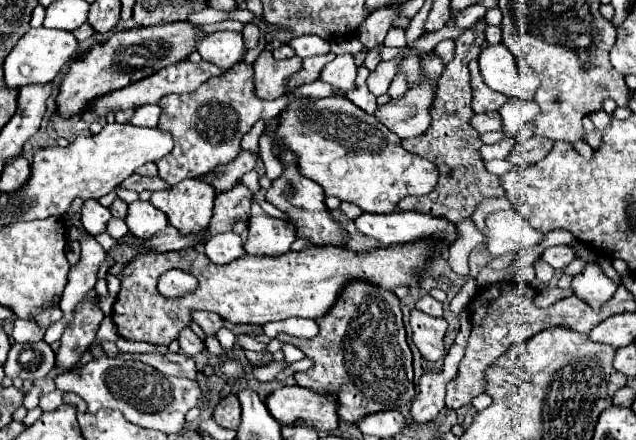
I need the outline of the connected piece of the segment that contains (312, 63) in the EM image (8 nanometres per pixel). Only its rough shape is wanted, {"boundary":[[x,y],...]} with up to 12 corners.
{"boundary":[[333,53],[303,59],[301,71],[287,81],[287,91],[317,80]]}

